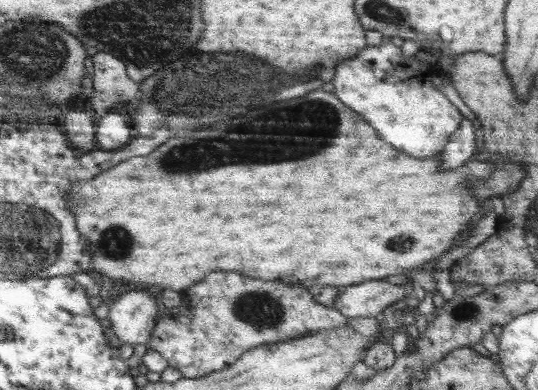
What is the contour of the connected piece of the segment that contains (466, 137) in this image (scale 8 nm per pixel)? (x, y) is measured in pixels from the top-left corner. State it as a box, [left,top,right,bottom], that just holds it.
[439,118,476,170]

